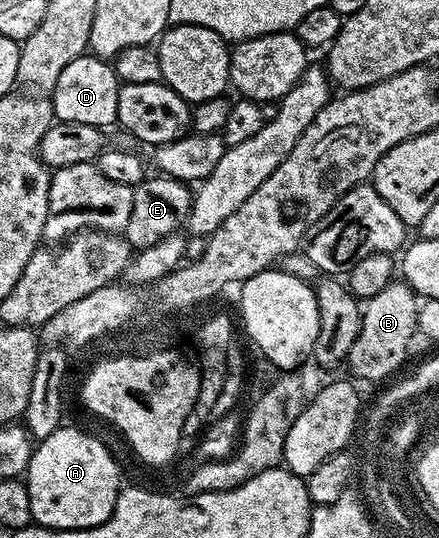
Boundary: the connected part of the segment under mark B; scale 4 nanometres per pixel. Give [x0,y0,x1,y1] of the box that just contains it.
[346,280,418,382]

